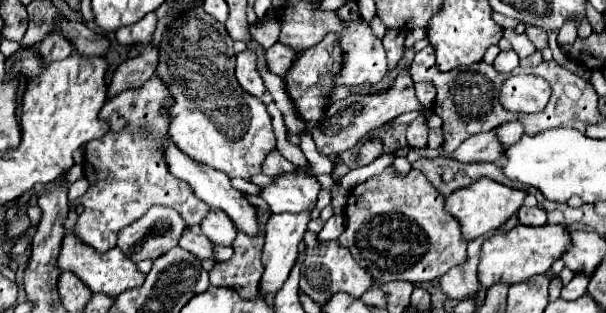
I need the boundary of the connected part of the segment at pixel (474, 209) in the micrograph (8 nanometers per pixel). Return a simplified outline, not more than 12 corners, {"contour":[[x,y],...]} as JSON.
{"contour":[[490,178],[460,188],[444,210],[462,238],[500,228],[526,192]]}

